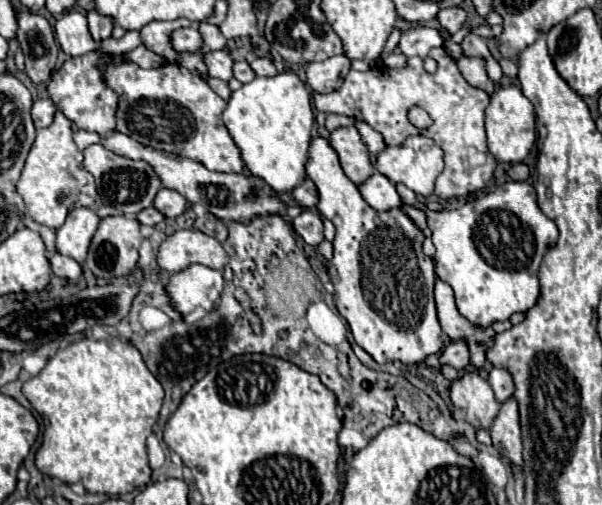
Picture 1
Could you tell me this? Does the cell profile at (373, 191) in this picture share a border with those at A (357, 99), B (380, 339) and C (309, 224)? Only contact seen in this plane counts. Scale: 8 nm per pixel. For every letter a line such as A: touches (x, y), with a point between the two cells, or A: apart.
A: apart
B: touches (372, 206)
C: apart

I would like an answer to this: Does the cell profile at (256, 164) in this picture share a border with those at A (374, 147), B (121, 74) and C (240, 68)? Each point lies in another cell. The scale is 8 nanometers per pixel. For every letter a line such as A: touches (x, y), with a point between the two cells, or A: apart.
A: apart
B: touches (230, 134)
C: touches (250, 80)

